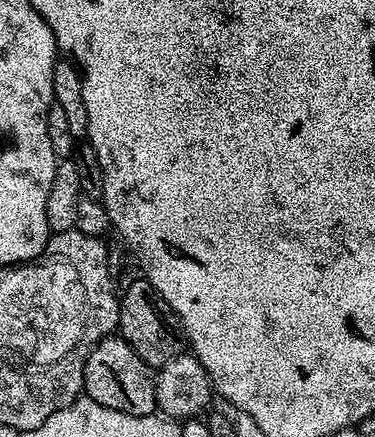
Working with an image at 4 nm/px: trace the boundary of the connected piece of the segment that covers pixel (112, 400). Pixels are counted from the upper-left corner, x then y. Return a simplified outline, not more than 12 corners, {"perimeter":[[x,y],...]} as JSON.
{"perimeter":[[118,335],[83,363],[86,396],[150,417],[152,370]]}

